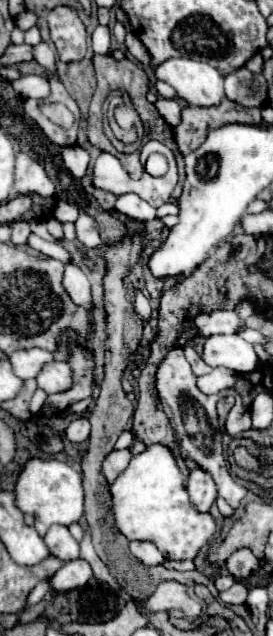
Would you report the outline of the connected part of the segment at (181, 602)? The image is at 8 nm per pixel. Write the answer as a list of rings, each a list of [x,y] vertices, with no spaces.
[[[160,582],[156,594],[148,600],[148,608],[152,612],[160,610],[180,610],[188,618],[198,618],[200,616],[200,604],[192,602],[186,596],[186,588],[178,582]]]

